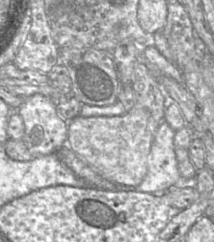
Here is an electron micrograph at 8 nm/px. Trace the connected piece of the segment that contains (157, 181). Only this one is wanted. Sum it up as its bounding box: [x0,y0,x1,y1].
[115,119,196,193]

